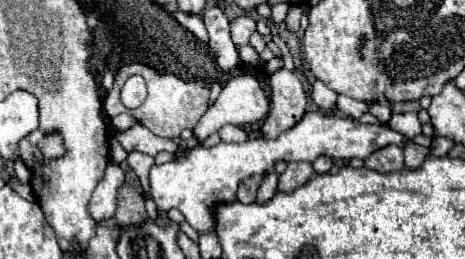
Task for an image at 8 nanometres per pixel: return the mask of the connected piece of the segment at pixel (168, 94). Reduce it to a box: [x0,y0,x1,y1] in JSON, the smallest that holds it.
[104,63,210,143]

